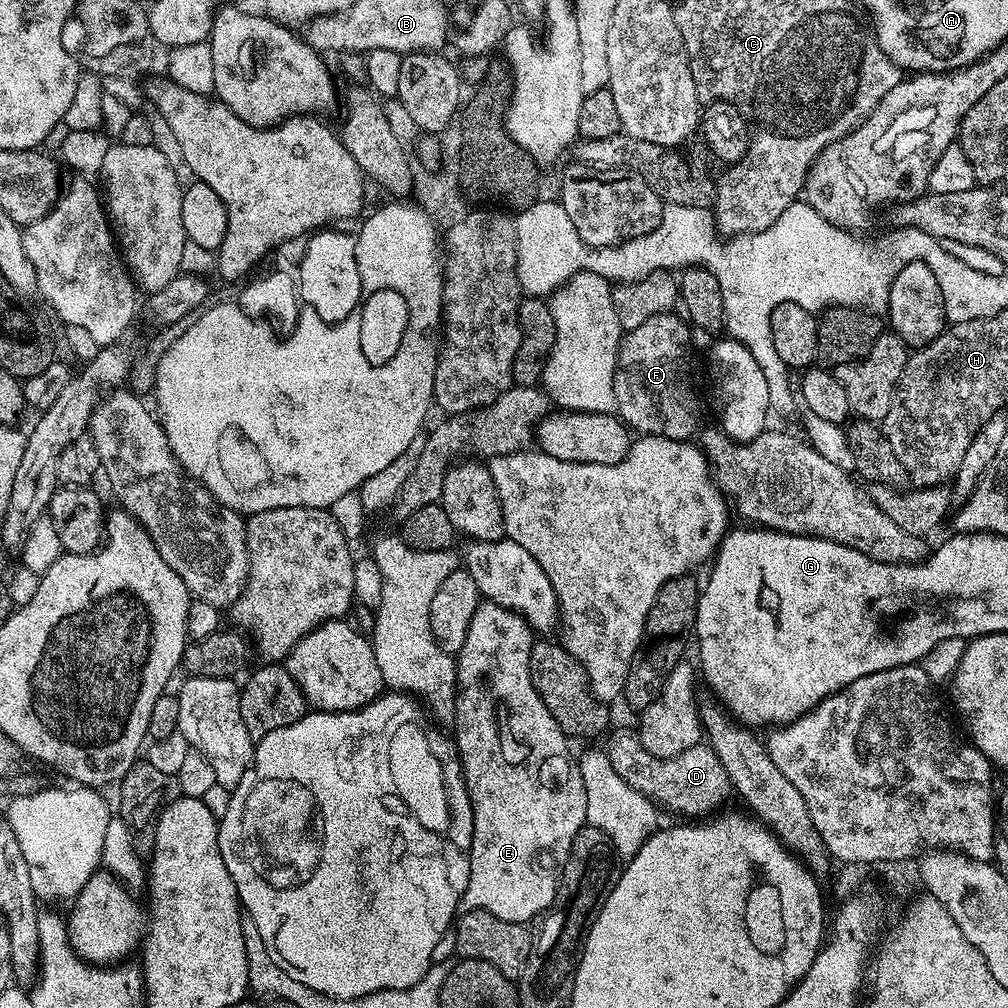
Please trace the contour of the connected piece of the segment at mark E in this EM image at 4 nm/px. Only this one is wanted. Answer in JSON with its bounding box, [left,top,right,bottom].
[454,600,586,925]

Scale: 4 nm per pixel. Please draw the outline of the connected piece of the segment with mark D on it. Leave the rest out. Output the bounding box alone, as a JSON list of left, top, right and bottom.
[606,727,733,818]

